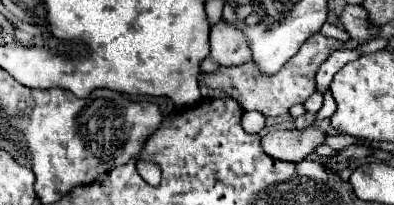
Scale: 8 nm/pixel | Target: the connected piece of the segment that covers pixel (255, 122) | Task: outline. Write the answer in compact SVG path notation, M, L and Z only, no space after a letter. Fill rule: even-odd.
M246 111L242 117L242 127L246 133L260 133L266 127L266 117L258 111Z

